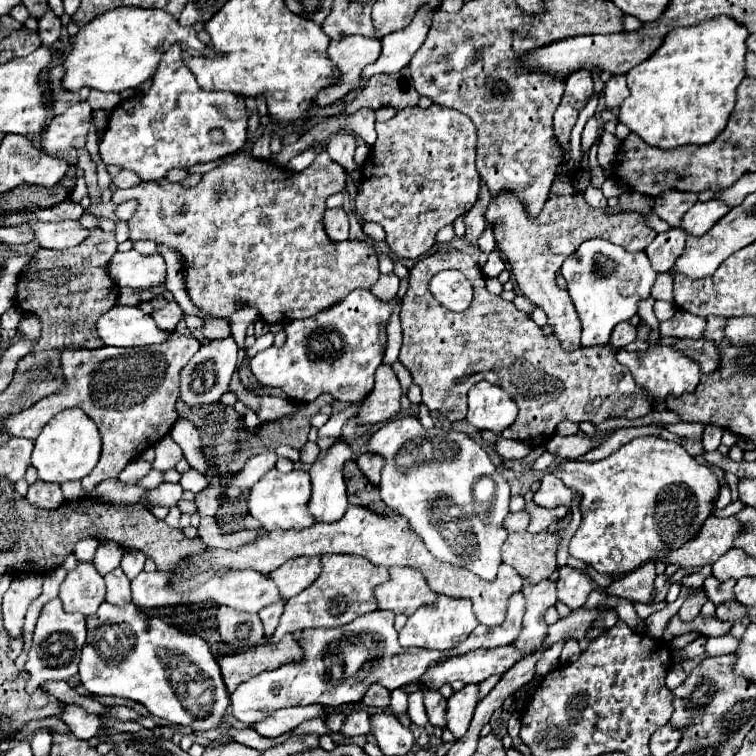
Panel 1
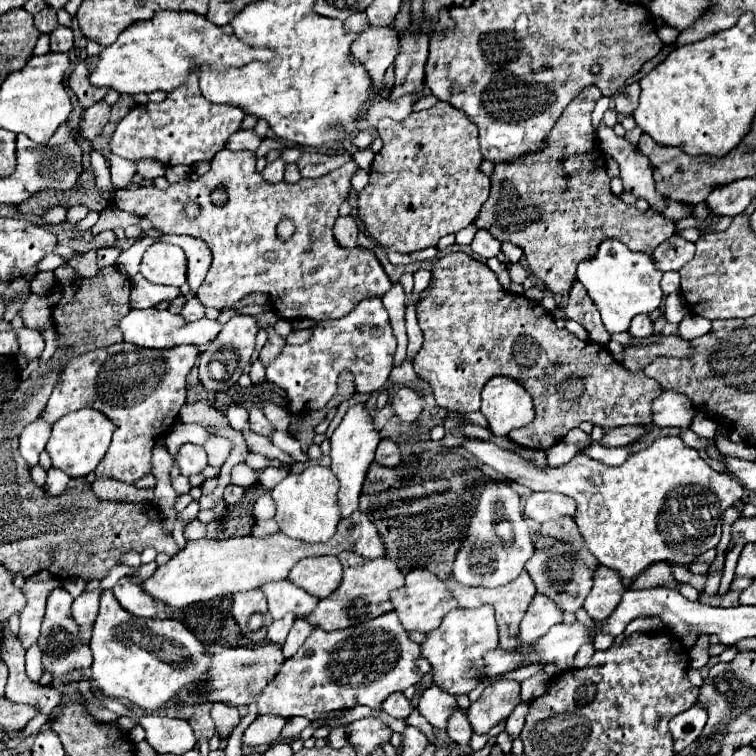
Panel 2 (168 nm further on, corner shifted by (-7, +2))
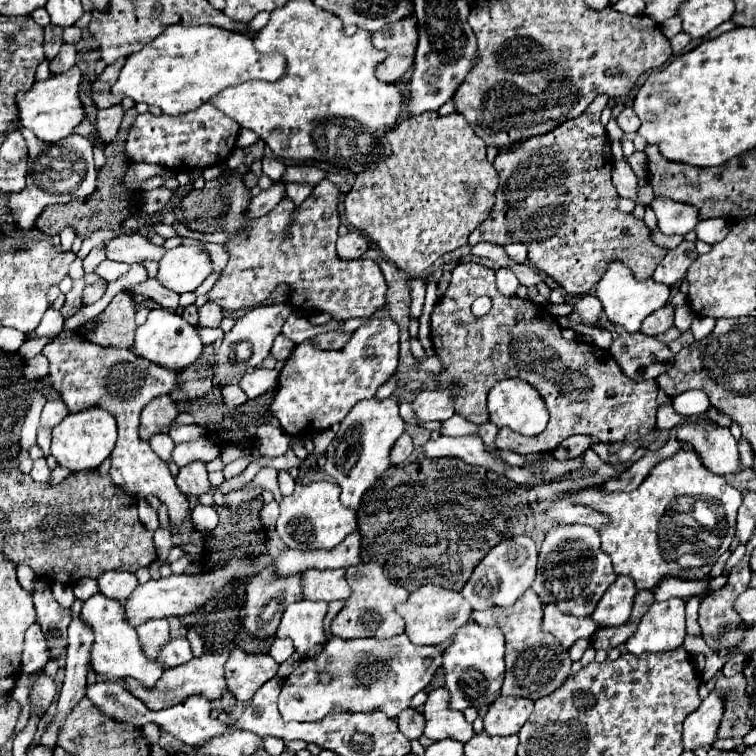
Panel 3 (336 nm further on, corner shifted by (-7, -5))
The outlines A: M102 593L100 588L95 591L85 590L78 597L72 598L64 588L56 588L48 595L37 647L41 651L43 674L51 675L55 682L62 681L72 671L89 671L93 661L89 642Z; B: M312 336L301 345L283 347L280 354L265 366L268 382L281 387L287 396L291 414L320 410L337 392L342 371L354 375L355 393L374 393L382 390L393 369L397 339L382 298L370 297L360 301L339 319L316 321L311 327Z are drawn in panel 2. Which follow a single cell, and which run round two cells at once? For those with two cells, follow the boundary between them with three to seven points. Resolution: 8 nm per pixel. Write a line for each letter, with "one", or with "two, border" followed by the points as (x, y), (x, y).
A: two, border (73, 598), (70, 605), (70, 614), (79, 627), (80, 636), (88, 644)
B: one

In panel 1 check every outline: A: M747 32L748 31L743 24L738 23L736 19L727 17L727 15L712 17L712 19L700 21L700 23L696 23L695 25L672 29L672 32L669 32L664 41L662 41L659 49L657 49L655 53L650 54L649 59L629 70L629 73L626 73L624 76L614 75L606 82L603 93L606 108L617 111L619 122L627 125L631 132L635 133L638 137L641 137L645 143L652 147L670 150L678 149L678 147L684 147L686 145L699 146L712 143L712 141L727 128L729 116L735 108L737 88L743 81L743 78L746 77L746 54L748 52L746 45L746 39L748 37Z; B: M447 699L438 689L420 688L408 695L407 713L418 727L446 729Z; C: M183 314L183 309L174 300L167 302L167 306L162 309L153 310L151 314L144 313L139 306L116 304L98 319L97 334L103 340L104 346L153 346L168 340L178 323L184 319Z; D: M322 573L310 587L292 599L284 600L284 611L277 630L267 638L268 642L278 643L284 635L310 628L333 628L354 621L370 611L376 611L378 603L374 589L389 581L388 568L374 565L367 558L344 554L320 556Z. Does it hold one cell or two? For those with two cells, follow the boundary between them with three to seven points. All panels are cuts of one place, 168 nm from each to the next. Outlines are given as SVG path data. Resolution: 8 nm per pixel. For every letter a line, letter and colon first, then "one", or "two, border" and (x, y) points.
A: two, border (625, 76), (629, 93), (620, 103), (617, 110)
B: two, border (424, 688), (423, 702), (429, 726)
C: two, border (151, 314), (155, 323), (170, 333)
D: one

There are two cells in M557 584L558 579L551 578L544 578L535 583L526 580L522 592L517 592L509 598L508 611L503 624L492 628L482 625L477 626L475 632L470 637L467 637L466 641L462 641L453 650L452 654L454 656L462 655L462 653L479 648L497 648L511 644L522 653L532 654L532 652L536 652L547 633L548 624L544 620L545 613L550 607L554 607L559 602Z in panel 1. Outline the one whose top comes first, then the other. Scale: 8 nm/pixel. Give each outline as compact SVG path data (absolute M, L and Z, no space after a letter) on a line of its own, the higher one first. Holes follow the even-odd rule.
M544 578L538 582L526 580L522 588L526 599L526 610L522 631L512 645L522 653L536 652L547 633L548 624L544 617L550 607L559 602L557 595L558 579Z
M517 592L509 598L505 621L498 627L477 626L475 632L462 641L453 655L462 655L479 648L497 648L508 646L518 639L524 623L526 599L523 592Z

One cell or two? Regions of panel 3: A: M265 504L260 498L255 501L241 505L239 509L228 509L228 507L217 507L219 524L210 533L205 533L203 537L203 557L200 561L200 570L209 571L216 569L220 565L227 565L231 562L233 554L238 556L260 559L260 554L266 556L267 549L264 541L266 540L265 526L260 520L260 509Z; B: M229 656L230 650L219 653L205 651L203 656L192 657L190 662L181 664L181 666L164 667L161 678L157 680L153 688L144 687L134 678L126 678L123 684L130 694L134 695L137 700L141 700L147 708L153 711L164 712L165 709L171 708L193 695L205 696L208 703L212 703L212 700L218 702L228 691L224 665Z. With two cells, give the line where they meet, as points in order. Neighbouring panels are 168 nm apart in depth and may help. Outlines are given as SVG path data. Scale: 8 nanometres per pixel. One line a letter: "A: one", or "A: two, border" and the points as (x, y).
A: one
B: one

